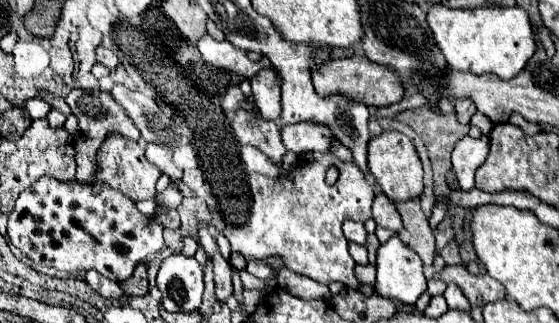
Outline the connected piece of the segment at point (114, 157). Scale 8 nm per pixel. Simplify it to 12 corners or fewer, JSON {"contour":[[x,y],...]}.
{"contour":[[108,136],[96,154],[96,184],[134,202],[156,196],[162,172],[144,146]]}

